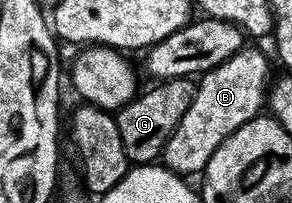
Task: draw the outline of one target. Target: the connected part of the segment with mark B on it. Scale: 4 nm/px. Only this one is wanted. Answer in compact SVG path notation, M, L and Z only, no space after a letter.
M243 46L239 52L232 54L232 58L210 72L203 72L194 90L194 100L188 110L184 110L180 126L176 126L172 138L168 138L164 146L161 163L183 178L190 178L193 172L205 173L206 164L217 148L233 132L240 130L240 126L244 126L263 111L268 100L269 76L269 58L260 49L250 46Z

